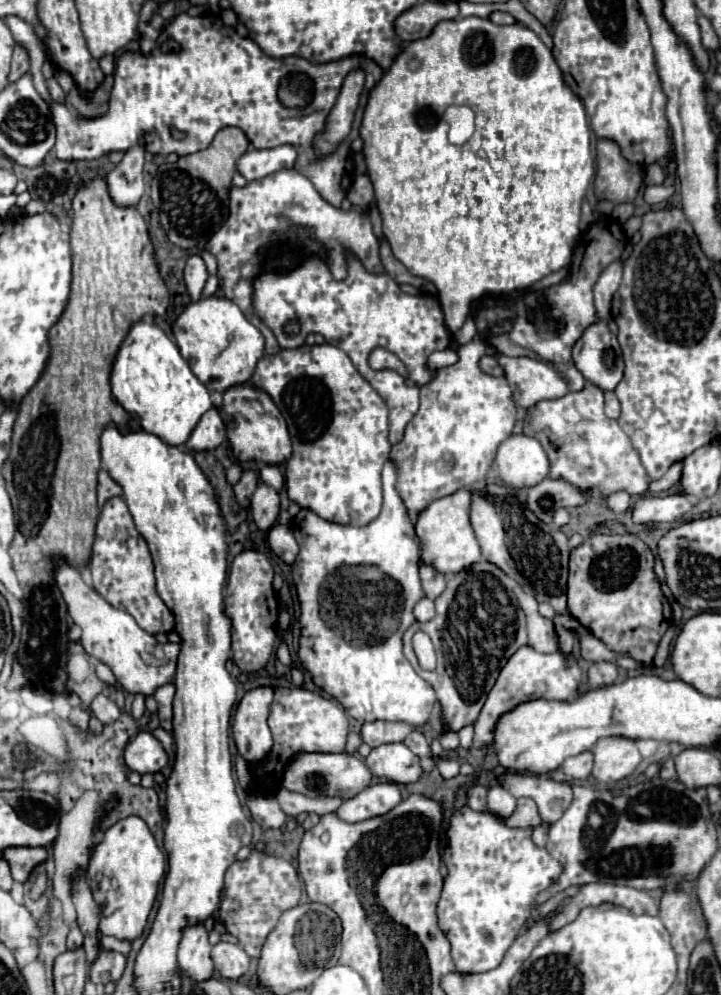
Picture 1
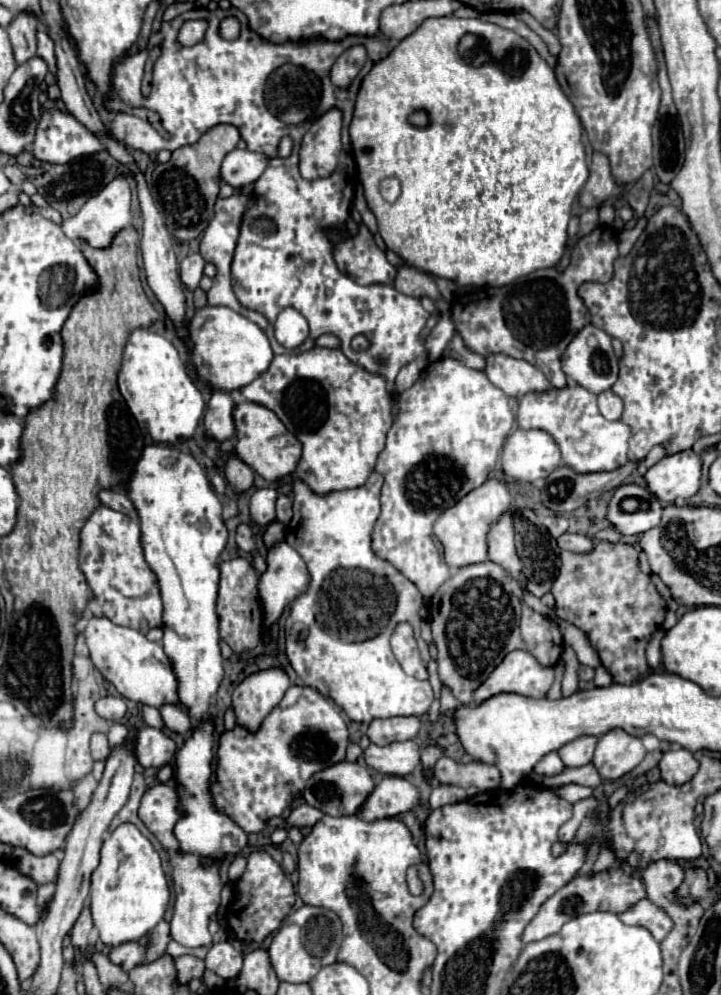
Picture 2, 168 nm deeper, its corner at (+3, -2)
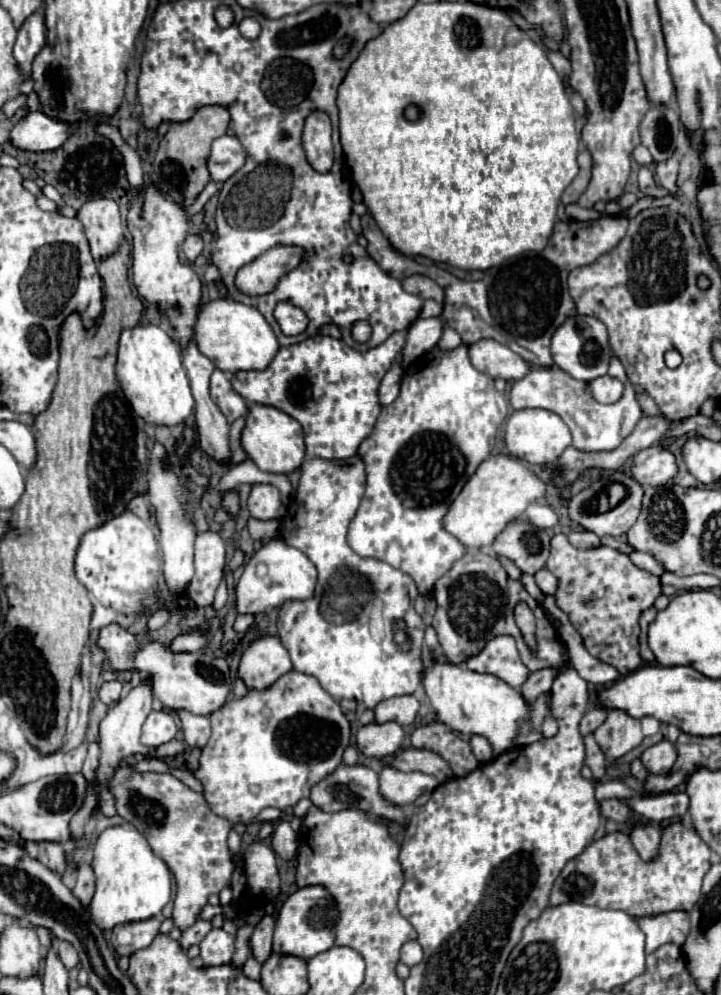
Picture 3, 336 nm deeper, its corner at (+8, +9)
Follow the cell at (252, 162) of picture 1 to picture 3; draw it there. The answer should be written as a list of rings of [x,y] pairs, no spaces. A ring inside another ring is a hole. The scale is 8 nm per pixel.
[[[220,136],[212,142],[212,152],[208,158],[210,178],[216,182],[226,182],[238,168],[242,168],[246,152],[236,136]]]

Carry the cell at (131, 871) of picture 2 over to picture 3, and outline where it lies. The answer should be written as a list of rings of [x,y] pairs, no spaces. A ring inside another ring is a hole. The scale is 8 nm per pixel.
[[[124,824],[104,830],[94,846],[92,868],[96,874],[96,894],[90,902],[90,914],[100,930],[112,930],[118,924],[154,918],[170,902],[170,870],[166,862],[152,852],[144,834],[134,826]]]

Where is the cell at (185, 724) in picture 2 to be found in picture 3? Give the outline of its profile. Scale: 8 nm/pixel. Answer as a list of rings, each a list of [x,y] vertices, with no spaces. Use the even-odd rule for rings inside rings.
[[[180,710],[178,716],[182,720],[182,732],[186,744],[192,748],[204,748],[210,738],[210,720],[206,716],[196,716],[186,710]]]

